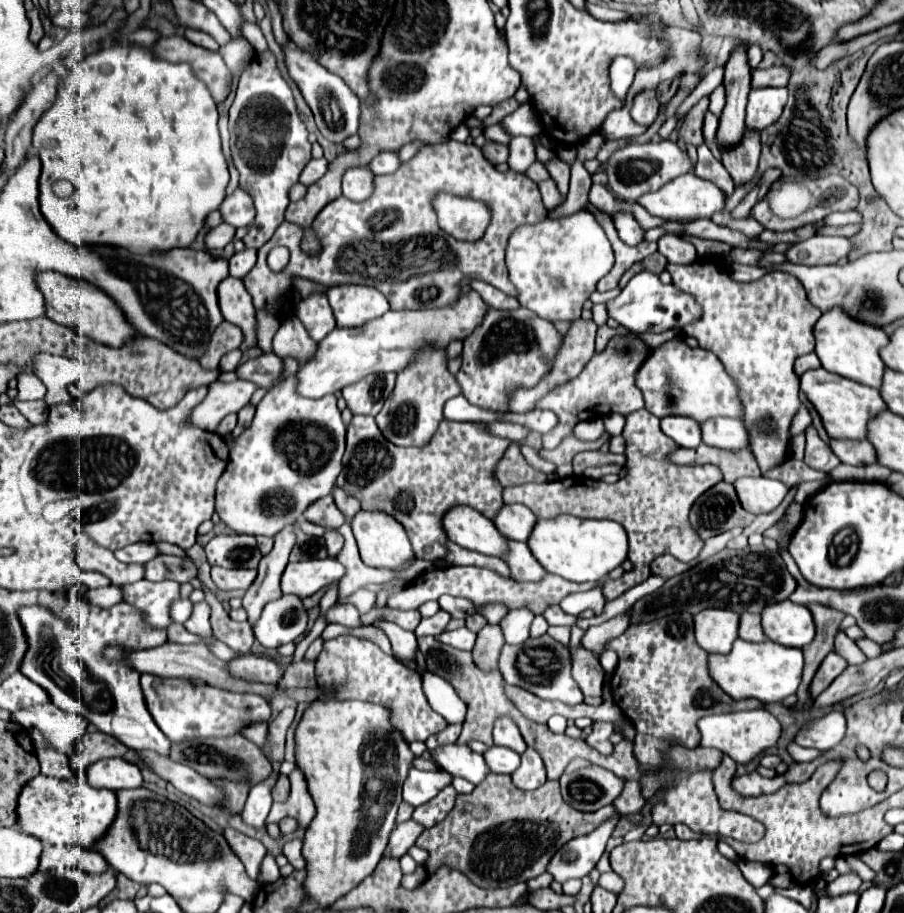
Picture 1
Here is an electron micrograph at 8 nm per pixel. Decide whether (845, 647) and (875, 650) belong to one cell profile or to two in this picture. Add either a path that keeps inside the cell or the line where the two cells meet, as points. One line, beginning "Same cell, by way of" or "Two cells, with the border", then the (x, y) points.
Two cells, with the border (856, 641), (856, 644), (859, 646), (859, 649), (861, 649), (861, 651), (863, 651), (863, 653), (868, 658)

